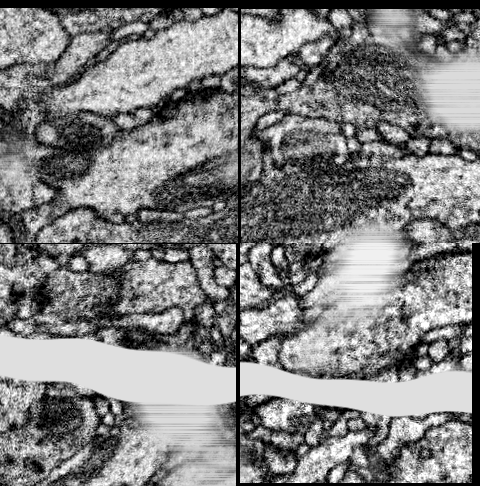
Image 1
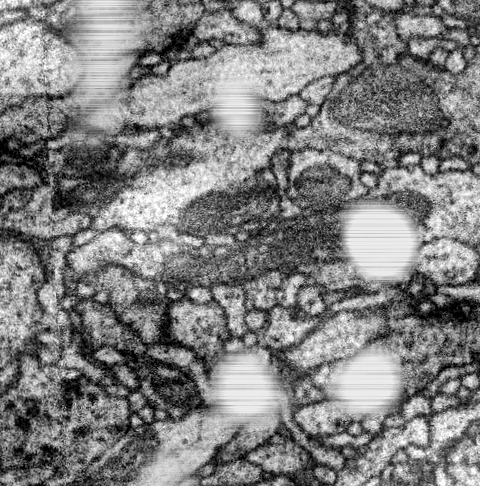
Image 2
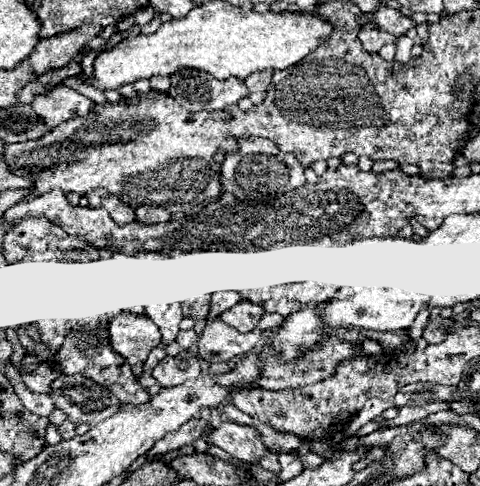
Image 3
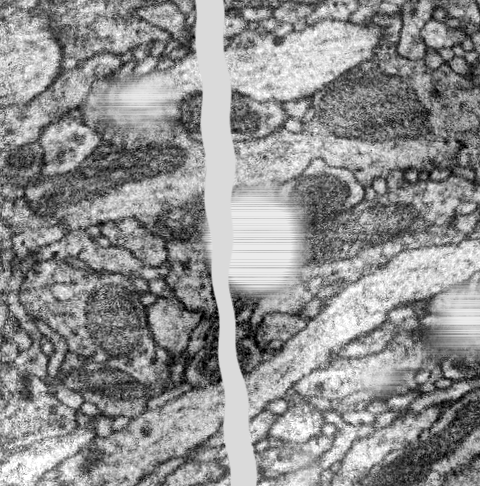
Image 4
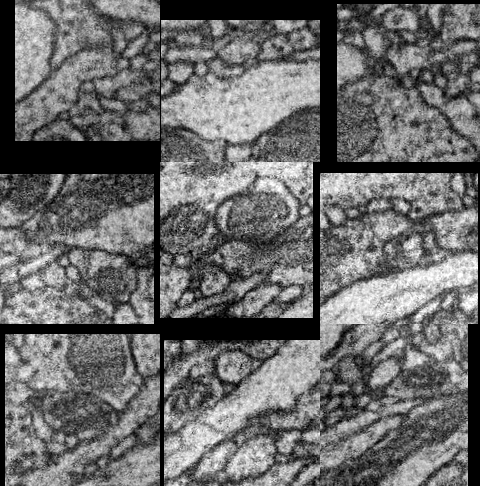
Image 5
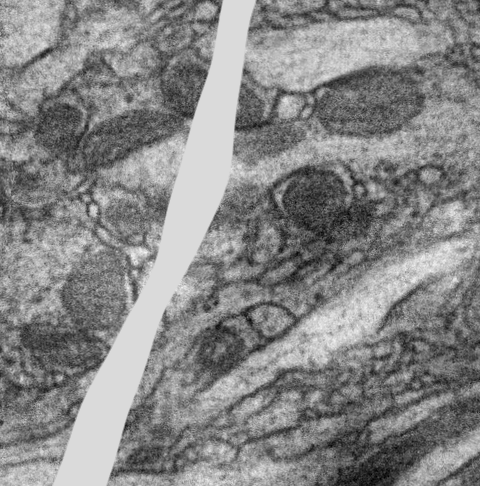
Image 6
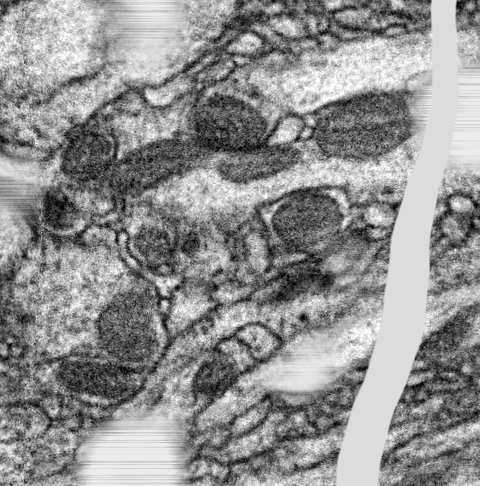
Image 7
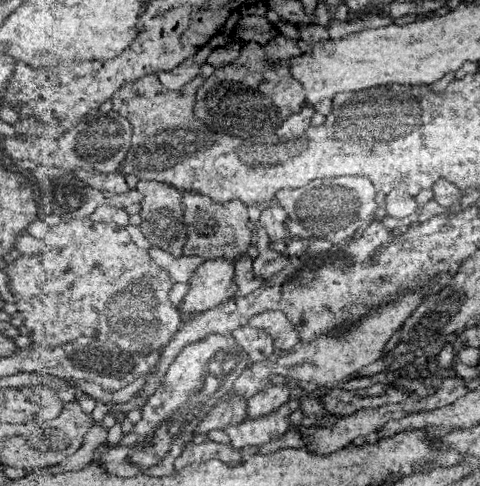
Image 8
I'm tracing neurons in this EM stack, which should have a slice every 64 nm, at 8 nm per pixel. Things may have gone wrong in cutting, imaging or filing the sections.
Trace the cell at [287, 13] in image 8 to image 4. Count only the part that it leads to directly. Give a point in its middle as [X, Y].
[289, 12]

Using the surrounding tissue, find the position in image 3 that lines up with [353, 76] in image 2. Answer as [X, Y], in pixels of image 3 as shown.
[300, 68]

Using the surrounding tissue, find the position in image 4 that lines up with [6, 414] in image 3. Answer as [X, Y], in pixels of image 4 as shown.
[39, 408]

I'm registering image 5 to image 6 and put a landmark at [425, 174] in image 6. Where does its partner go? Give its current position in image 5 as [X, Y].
[376, 207]

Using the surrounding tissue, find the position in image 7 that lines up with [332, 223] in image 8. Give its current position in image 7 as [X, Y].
[312, 234]

